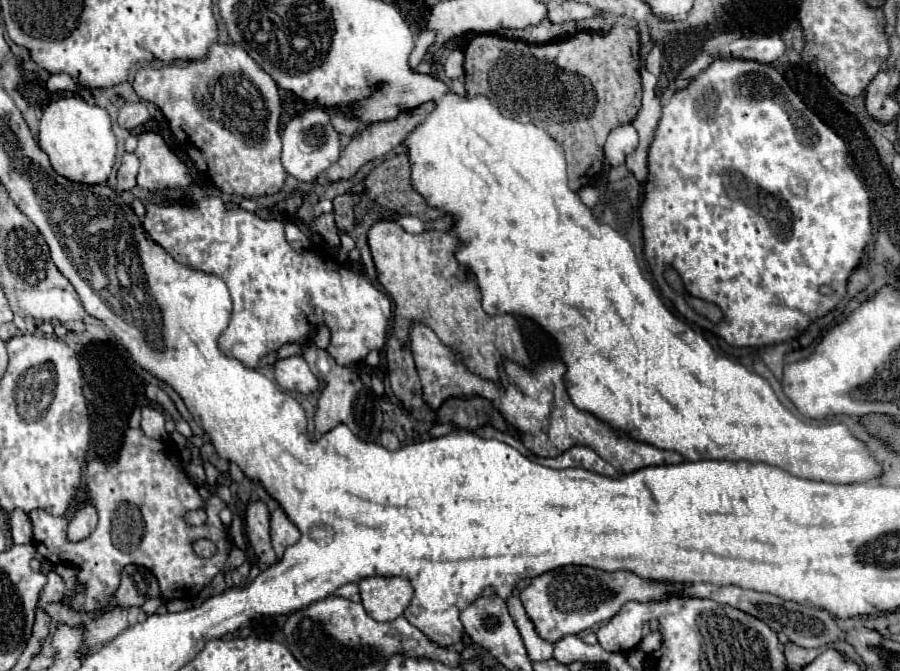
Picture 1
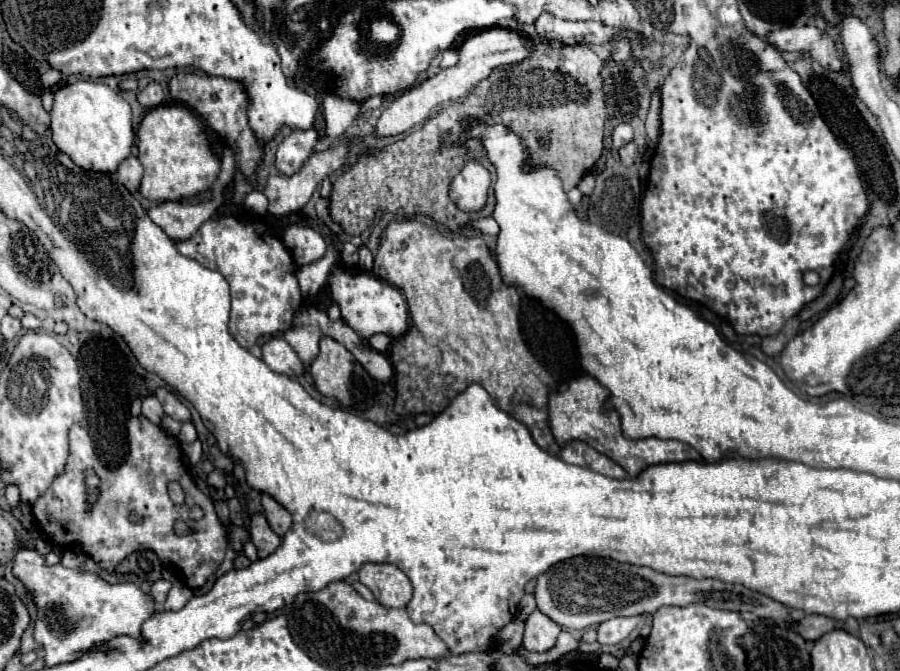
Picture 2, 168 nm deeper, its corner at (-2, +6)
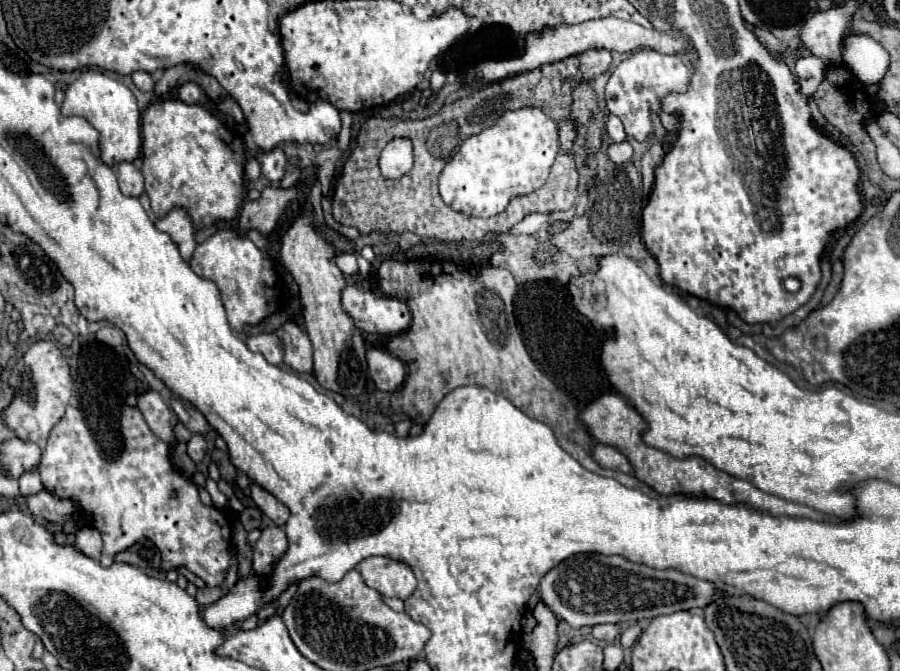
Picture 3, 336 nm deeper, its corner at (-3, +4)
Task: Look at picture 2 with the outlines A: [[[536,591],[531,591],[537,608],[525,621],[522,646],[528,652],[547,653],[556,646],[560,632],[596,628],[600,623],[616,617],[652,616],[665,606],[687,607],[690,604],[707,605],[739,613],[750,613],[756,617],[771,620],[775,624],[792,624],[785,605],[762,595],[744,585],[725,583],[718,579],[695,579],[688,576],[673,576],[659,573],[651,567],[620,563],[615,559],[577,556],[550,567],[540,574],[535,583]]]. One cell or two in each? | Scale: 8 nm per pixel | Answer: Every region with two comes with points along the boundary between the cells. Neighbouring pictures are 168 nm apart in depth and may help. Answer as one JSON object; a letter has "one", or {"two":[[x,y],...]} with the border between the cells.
{"A":{"two":[[537,607],[550,617],[564,628]]}}

